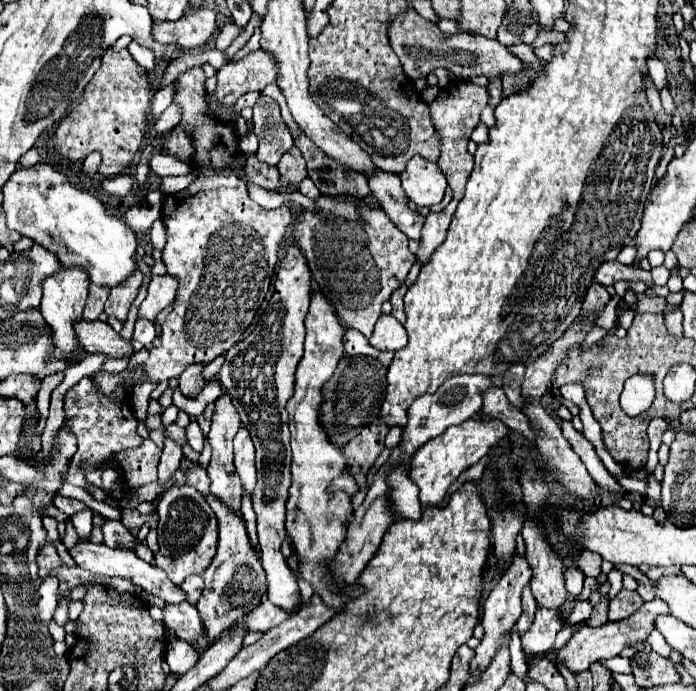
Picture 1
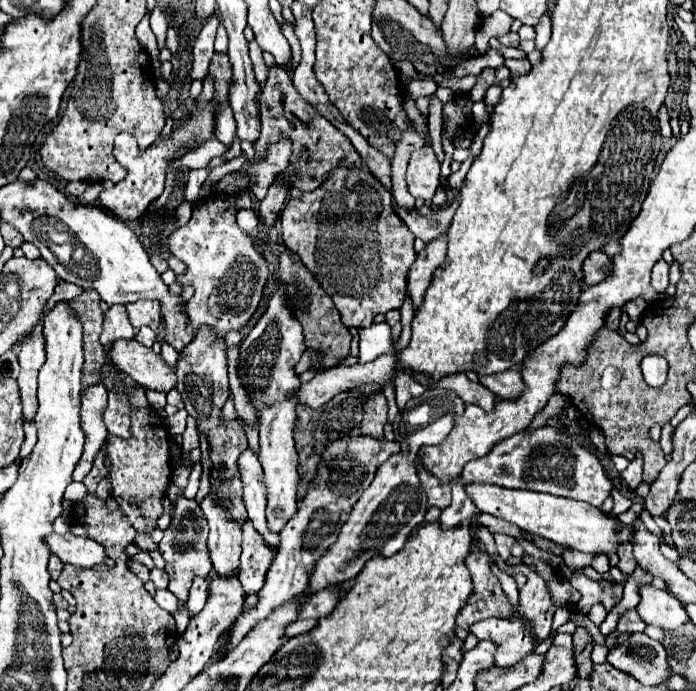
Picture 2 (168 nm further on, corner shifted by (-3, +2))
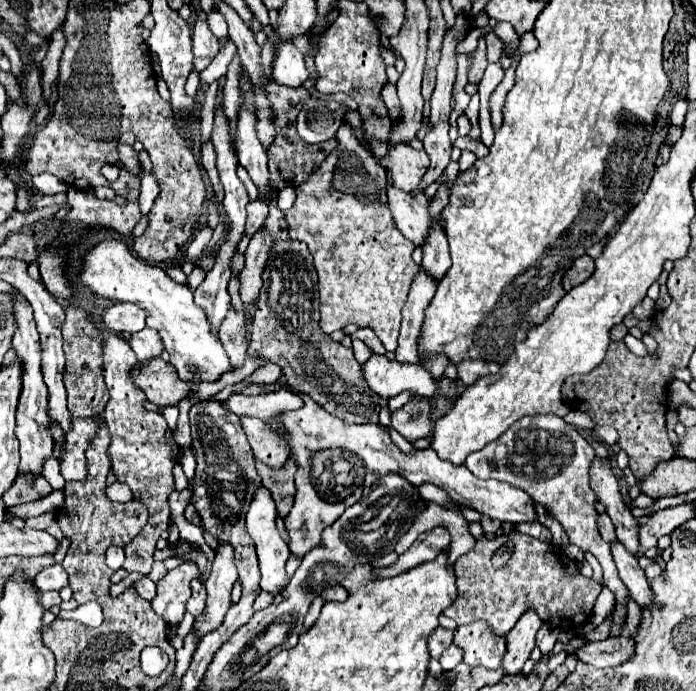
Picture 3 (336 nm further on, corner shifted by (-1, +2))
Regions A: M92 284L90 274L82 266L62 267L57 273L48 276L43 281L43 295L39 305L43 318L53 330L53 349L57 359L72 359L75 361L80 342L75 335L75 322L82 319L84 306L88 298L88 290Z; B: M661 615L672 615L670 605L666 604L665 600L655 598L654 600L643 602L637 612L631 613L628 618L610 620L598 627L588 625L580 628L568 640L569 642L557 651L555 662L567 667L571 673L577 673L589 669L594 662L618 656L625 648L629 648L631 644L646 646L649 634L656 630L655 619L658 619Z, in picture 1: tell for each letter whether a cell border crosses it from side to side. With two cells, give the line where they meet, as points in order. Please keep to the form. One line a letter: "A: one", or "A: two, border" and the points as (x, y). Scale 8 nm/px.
A: one
B: one

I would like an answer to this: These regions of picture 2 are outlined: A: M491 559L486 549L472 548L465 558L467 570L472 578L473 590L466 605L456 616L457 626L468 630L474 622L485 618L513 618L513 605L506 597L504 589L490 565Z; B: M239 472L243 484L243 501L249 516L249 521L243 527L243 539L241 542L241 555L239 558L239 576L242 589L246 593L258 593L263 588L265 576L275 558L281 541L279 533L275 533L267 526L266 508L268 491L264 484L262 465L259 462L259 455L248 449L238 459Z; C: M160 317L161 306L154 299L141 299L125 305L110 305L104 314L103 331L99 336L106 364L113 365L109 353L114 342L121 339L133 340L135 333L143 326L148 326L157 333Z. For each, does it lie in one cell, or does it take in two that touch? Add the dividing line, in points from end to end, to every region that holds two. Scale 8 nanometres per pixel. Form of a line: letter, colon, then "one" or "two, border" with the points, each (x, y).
A: one
B: two, border (249, 520), (250, 524), (261, 536), (262, 543), (275, 552)
C: two, border (125, 305), (126, 318), (136, 331)

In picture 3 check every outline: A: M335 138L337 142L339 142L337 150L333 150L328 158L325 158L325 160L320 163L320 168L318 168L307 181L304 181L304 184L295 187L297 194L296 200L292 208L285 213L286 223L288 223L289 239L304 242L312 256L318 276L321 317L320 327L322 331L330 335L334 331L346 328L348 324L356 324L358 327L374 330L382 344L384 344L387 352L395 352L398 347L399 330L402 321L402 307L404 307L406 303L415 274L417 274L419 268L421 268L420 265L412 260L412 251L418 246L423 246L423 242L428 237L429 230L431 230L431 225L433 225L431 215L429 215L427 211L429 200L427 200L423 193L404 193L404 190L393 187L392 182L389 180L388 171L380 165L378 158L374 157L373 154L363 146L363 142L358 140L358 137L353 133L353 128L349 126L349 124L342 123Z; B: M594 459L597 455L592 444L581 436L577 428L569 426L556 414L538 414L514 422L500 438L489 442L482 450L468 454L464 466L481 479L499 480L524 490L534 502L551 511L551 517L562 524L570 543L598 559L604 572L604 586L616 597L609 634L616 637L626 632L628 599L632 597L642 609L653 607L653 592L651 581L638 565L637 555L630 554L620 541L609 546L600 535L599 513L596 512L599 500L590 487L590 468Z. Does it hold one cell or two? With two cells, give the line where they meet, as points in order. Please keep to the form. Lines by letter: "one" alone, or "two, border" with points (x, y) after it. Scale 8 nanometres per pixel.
A: two, border (388, 179), (386, 181), (386, 196), (389, 212), (397, 229), (417, 246)
B: two, border (610, 546), (616, 572), (631, 596)

